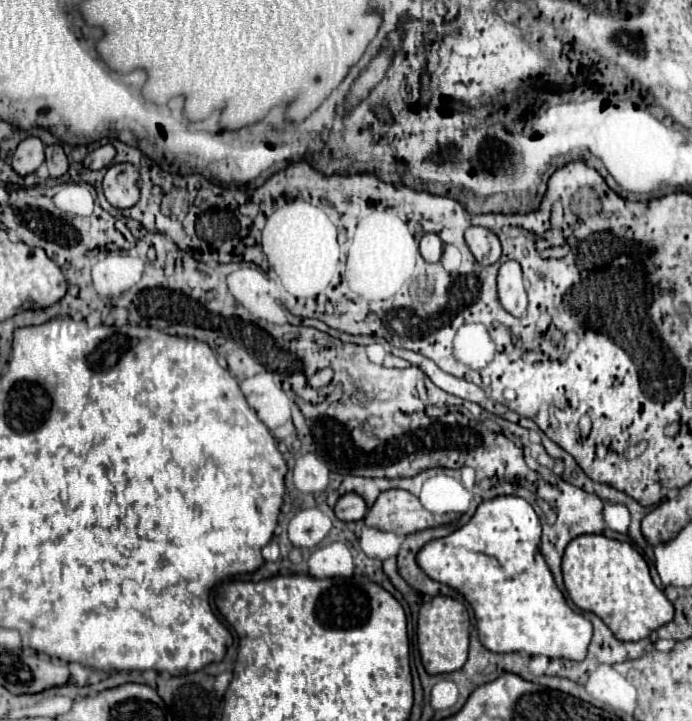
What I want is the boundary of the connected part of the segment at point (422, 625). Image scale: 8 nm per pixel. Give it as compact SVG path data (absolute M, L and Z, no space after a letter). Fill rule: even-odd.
M434 597L430 603L420 607L418 613L418 651L422 657L422 665L428 675L452 673L458 671L468 659L468 629L470 617L466 607L452 597Z

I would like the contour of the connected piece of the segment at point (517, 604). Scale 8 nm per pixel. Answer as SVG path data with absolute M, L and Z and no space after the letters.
M500 495L482 501L472 519L454 533L426 543L422 551L418 551L418 567L422 567L430 579L456 589L472 605L480 633L478 637L486 649L494 653L524 651L528 655L546 655L550 659L562 657L582 661L592 639L592 623L580 613L572 611L556 587L540 553L540 533L540 519L528 501L512 495Z

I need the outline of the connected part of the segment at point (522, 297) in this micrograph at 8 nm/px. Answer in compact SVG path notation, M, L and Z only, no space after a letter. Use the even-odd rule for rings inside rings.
M518 261L502 263L500 273L498 273L498 297L500 297L502 307L514 317L520 317L526 313L528 297L526 297L522 269Z

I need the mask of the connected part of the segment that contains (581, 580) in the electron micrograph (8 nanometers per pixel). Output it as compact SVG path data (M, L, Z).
M580 535L564 551L562 575L574 605L598 615L620 641L640 641L674 617L672 603L654 585L644 557L630 543L604 535Z

